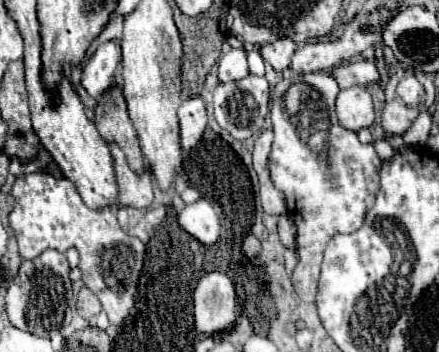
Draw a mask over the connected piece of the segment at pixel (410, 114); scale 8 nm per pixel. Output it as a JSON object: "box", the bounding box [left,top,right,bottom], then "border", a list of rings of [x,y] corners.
{"box":[382,72,418,138],"border":[[[394,72],[386,84],[386,106],[382,110],[382,130],[384,138],[388,136],[402,136],[418,116],[418,110],[406,108],[406,104],[396,96],[396,84],[400,82],[402,72]]]}

